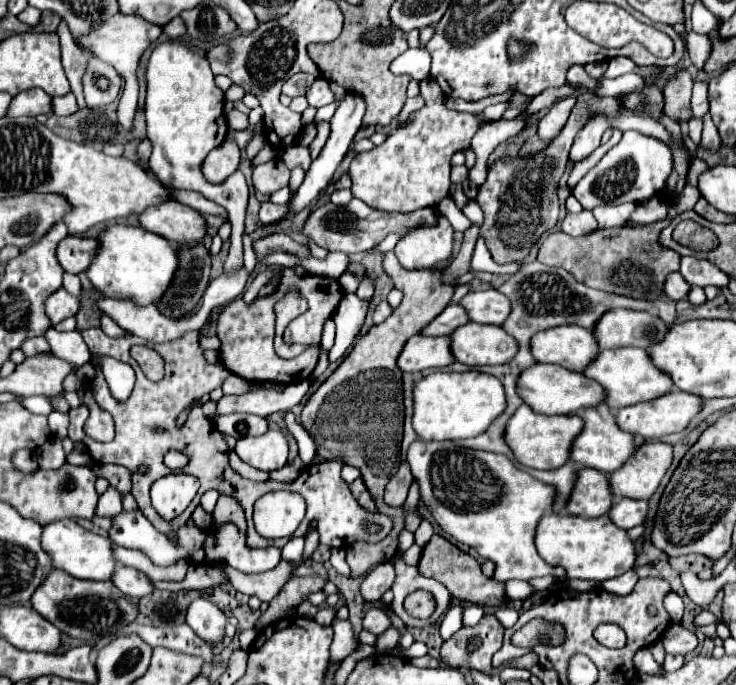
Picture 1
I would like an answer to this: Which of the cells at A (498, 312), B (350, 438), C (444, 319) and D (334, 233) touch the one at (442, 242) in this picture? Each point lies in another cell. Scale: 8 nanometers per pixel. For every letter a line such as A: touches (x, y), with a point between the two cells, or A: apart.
A: apart
B: touches (412, 269)
C: apart
D: touches (422, 225)

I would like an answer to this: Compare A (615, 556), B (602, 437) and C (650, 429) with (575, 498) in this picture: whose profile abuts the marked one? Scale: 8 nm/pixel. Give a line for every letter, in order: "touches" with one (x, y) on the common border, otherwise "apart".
A: touches (586, 517)
B: touches (592, 468)
C: apart

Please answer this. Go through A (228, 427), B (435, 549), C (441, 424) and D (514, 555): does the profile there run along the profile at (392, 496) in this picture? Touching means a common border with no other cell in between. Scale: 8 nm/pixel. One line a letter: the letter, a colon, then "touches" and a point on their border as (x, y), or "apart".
A: apart
B: apart
C: apart
D: touches (410, 470)

